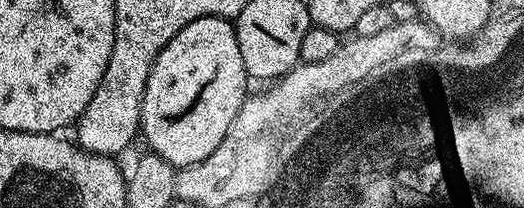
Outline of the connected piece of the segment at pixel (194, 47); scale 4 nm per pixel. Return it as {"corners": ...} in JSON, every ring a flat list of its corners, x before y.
{"corners":[[201,17,185,25,161,49,149,73,139,118,142,138,147,138,151,146,148,148,154,154,165,157,177,169,205,161,221,145,229,125,248,98,247,83,245,61,241,61,235,28,228,20]]}

